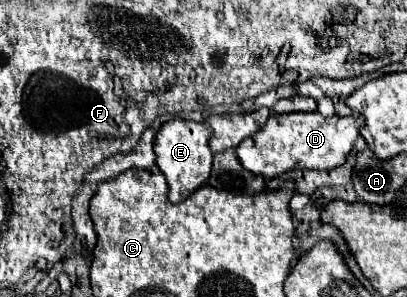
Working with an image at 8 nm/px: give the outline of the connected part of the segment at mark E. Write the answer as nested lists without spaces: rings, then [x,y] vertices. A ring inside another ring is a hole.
[[[171,120],[161,126],[157,140],[155,140],[155,154],[157,154],[157,166],[165,174],[167,184],[169,184],[169,202],[173,204],[183,202],[199,186],[203,186],[209,180],[211,166],[213,166],[209,138],[211,138],[211,128],[207,128],[201,122]]]

